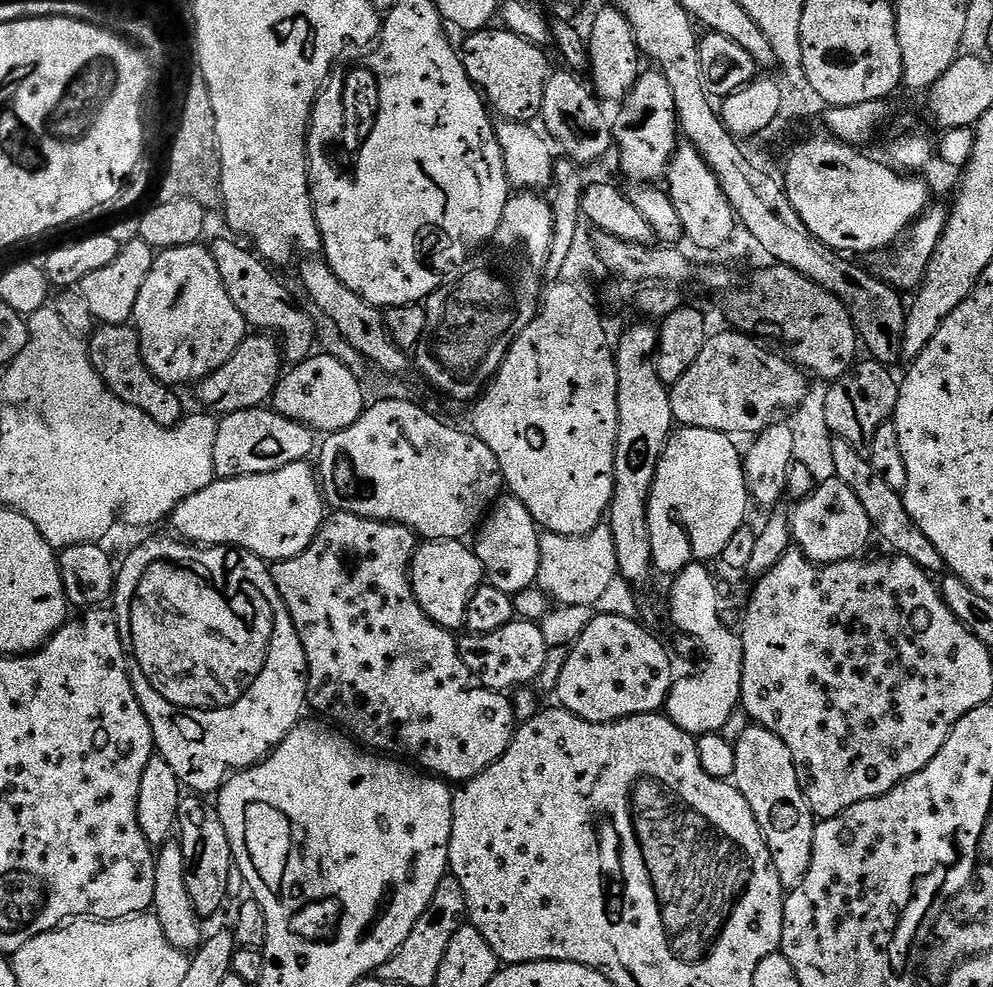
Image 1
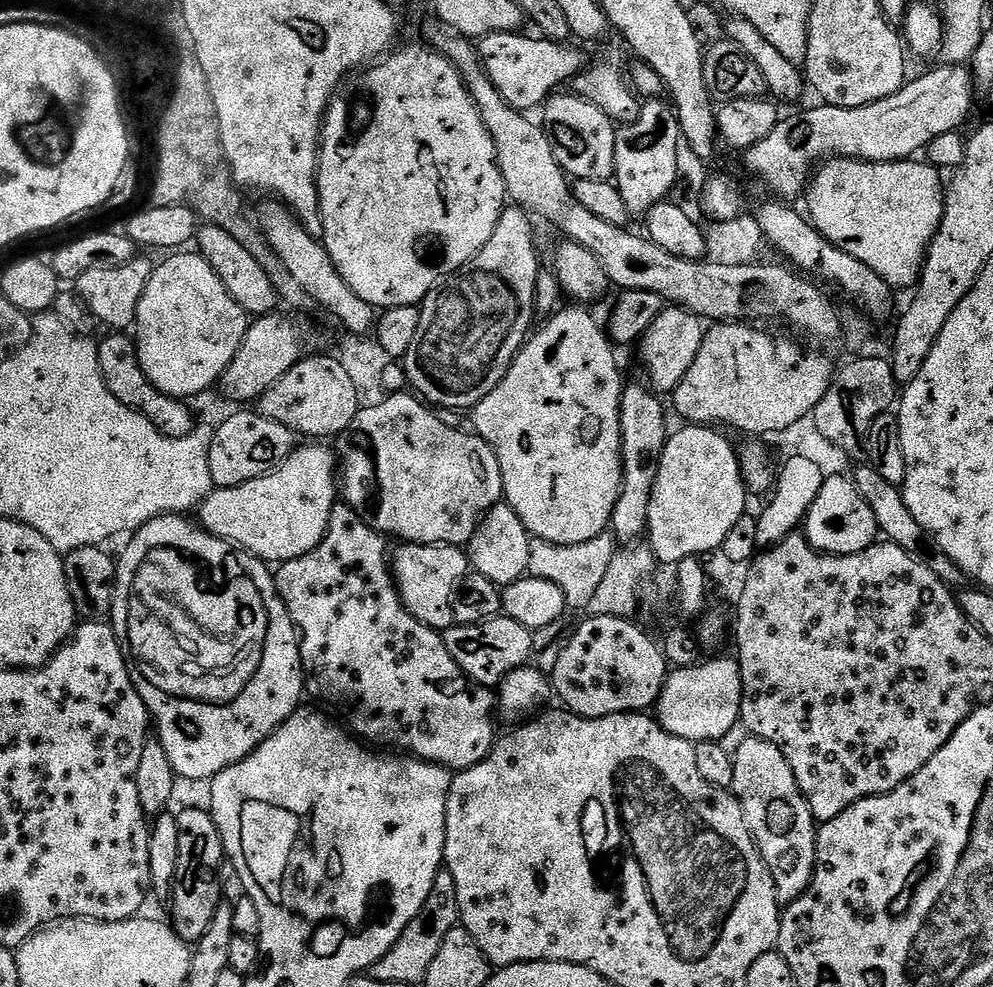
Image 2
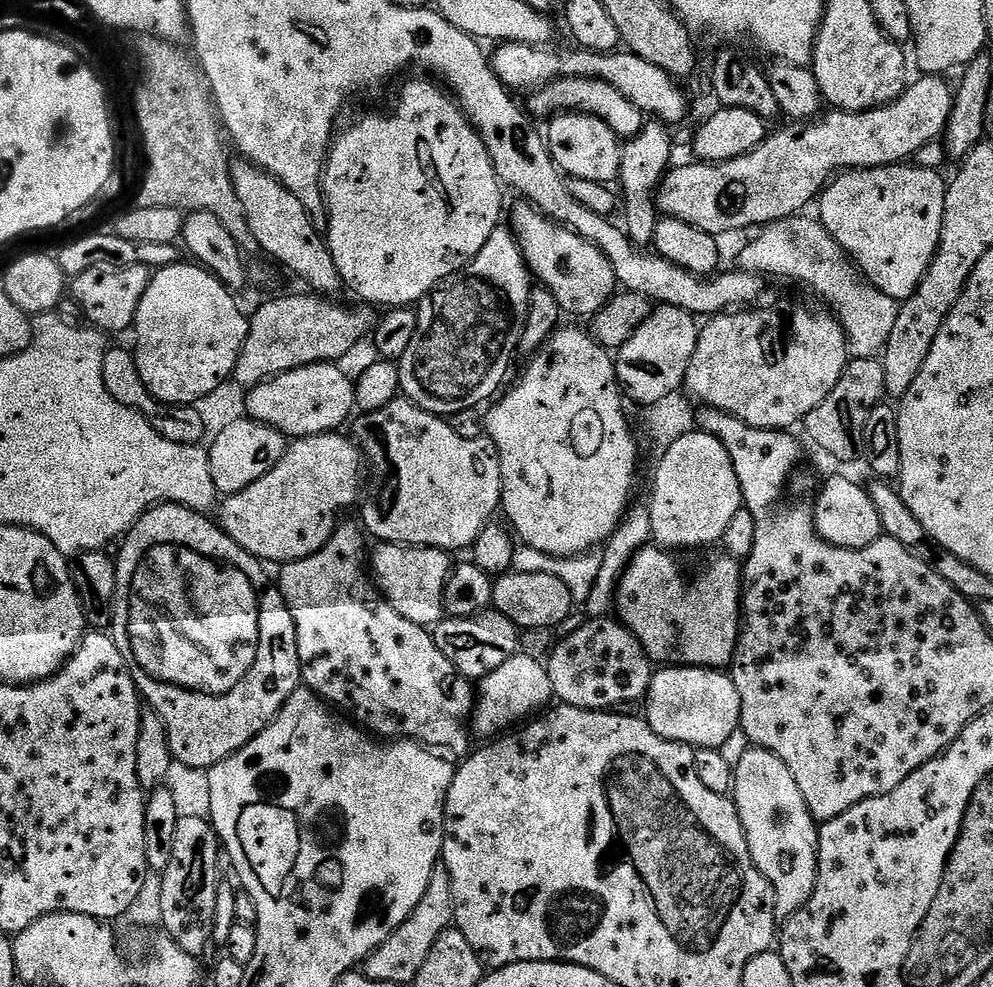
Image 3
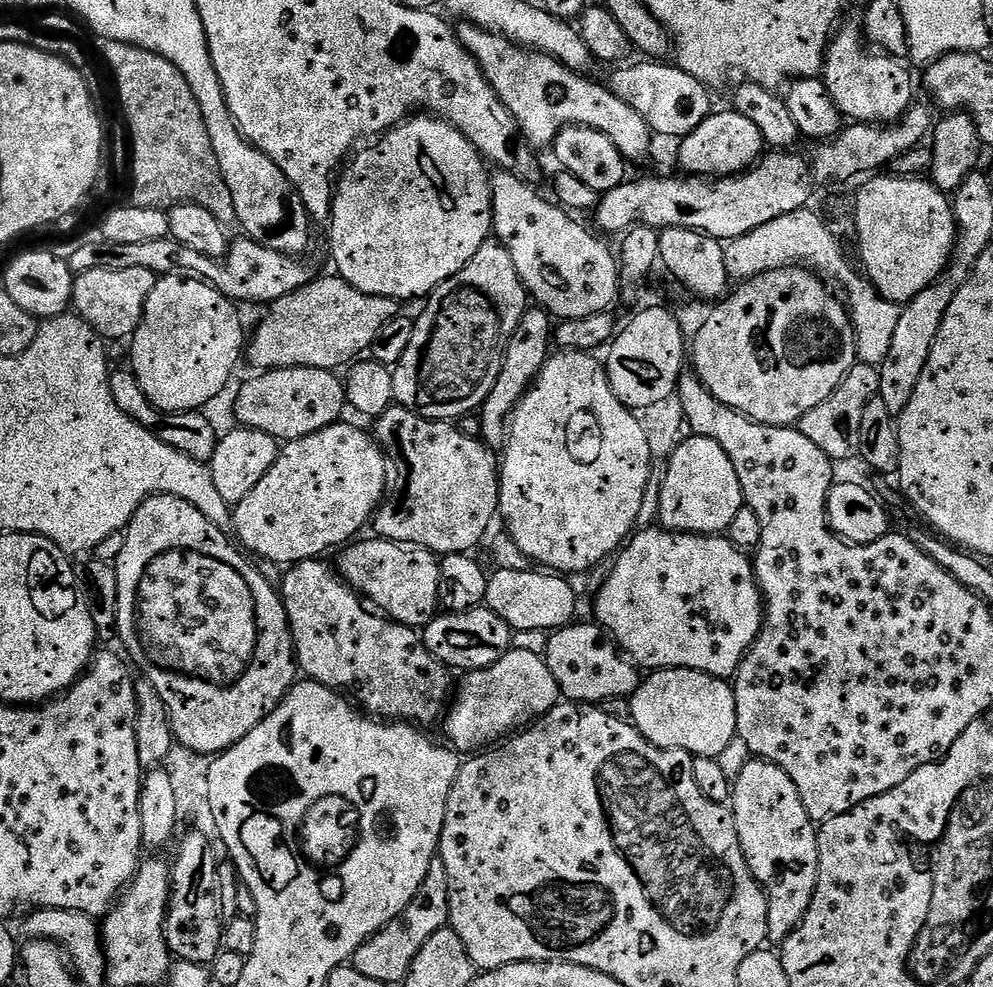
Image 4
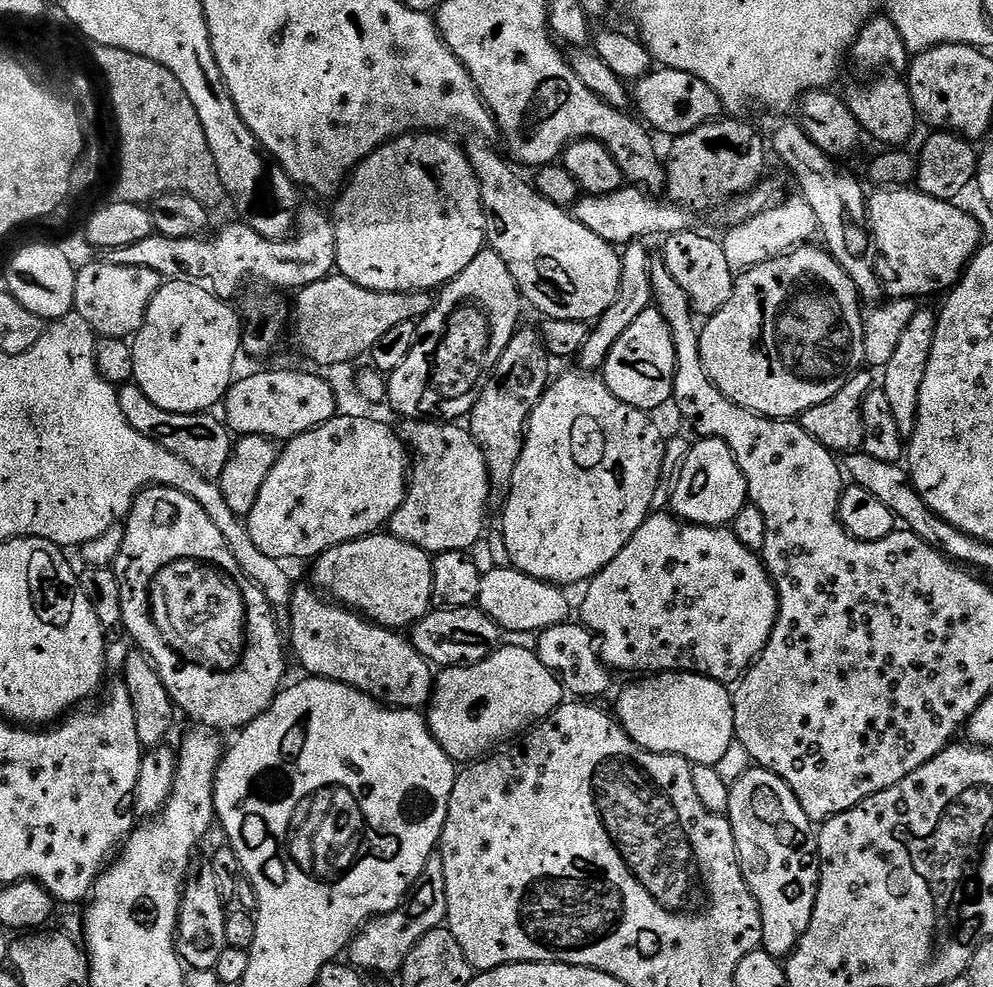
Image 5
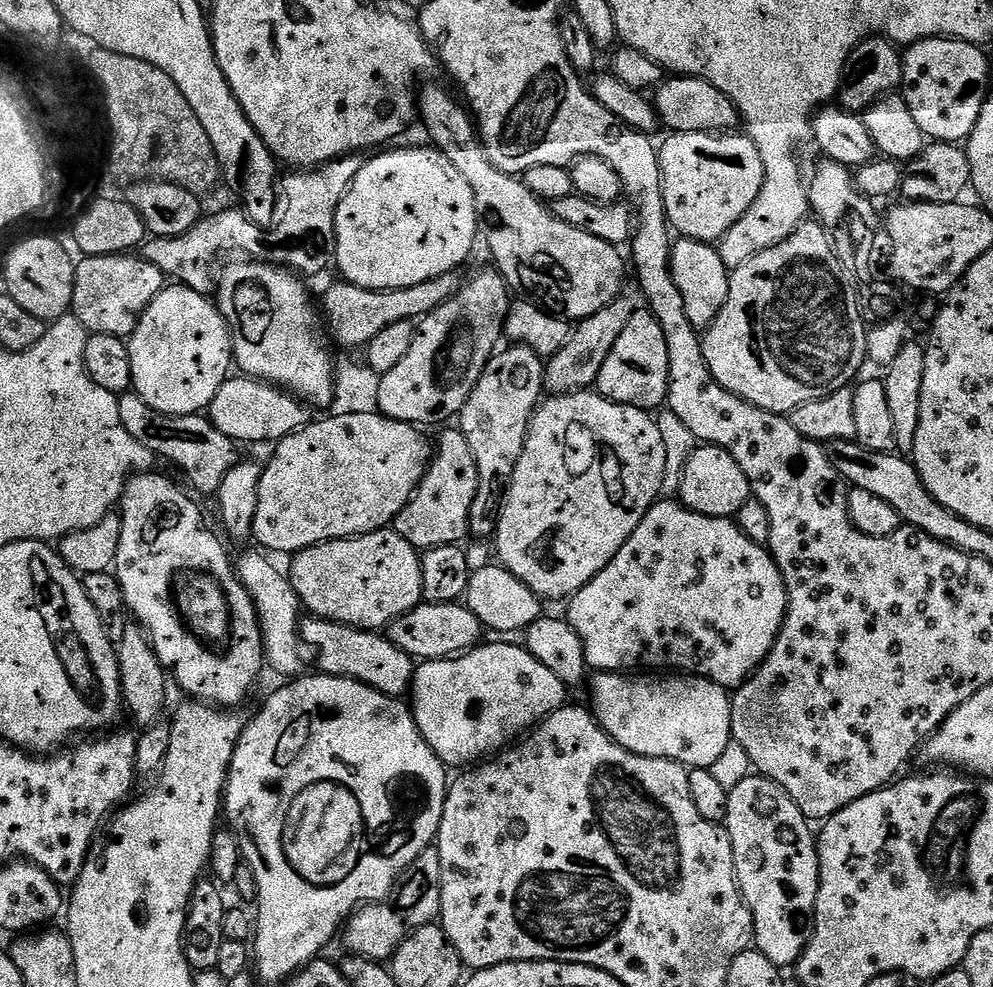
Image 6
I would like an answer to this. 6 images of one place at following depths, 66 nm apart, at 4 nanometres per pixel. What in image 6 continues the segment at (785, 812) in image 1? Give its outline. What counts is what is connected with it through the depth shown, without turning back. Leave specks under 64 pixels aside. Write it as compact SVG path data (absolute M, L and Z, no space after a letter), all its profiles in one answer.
M751 774L736 785L728 794L728 818L726 827L734 846L734 866L740 893L754 922L755 951L766 954L777 966L795 965L804 953L816 915L816 895L820 885L820 863L816 853L817 837L813 825L798 810L798 806L786 794L786 790L772 780L759 774Z

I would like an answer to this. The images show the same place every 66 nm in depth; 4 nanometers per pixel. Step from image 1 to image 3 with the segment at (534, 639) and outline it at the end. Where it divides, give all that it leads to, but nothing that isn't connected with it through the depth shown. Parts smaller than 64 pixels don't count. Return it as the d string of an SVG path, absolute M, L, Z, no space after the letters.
M489 610L479 616L453 616L435 625L434 635L438 650L450 658L459 675L479 682L494 670L498 670L510 657L520 652L521 629L500 612Z

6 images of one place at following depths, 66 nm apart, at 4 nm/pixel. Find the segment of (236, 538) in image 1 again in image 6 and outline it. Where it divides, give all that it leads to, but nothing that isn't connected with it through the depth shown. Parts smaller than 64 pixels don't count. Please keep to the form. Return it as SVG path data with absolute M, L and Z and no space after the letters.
M379 411L370 414L328 414L325 420L313 419L306 427L298 429L284 440L275 445L276 453L268 460L268 465L263 465L258 486L258 514L254 514L254 526L252 536L257 540L261 549L272 552L288 552L295 554L303 548L309 548L315 544L327 544L330 540L346 540L353 536L365 536L371 532L377 532L379 528L389 527L395 521L399 512L410 502L410 498L416 493L416 487L422 482L422 478L428 472L428 465L432 463L434 455L433 445L423 436L421 429L414 424L403 424L397 420L389 420L381 416Z

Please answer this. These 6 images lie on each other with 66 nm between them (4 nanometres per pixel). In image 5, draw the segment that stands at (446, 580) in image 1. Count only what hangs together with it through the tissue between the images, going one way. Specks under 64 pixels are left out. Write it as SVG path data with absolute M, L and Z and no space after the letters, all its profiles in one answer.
M373 534L357 540L347 540L345 544L327 548L324 553L315 557L311 565L313 566L311 583L321 593L331 597L335 603L358 610L361 616L374 624L381 624L383 628L393 630L408 630L433 611L432 562L433 557L429 553L410 542L402 542L397 536L391 534Z

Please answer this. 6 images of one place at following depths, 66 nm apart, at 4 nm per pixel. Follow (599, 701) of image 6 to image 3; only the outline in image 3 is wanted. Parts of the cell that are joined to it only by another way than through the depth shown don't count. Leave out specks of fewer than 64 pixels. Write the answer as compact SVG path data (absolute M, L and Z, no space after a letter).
M664 666L664 668L655 673L648 687L648 695L646 697L646 705L648 704L648 713L646 719L650 727L654 730L654 734L658 734L664 740L673 740L679 744L690 744L693 748L718 748L723 749L724 743L731 738L732 735L737 735L740 727L740 711L742 710L742 698L738 698L738 686L734 686L731 675L727 671L717 670L715 668L694 668L691 666Z

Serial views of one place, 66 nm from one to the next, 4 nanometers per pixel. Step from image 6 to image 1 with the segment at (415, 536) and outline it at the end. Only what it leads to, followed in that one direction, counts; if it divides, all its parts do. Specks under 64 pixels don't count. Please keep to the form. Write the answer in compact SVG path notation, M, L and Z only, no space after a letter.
M380 400L377 404L369 403L363 414L358 418L358 422L354 422L354 426L350 426L341 432L327 433L319 445L318 456L319 452L318 479L320 481L320 491L325 505L329 509L338 512L349 512L367 520L381 520L383 524L401 524L425 541L464 540L468 538L468 535L471 537L505 487L504 478L500 475L498 458L494 458L494 450L490 450L490 446L486 446L486 442L479 440L471 431L465 430L463 432L460 428L451 428L446 421L439 420L434 413L427 412L424 408L419 408L412 400Z

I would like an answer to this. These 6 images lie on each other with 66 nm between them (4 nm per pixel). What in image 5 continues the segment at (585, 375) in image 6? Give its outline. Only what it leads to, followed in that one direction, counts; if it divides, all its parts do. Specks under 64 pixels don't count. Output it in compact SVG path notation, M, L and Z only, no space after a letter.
M637 242L623 245L620 252L620 292L616 295L616 301L610 306L610 310L602 313L599 320L591 325L584 348L578 354L581 369L603 369L614 342L618 342L618 338L622 338L622 334L626 334L630 322L634 322L634 318L638 318L638 314L642 314L642 310L653 307L652 262L654 256L653 253L648 253L648 248L644 244L647 243Z

